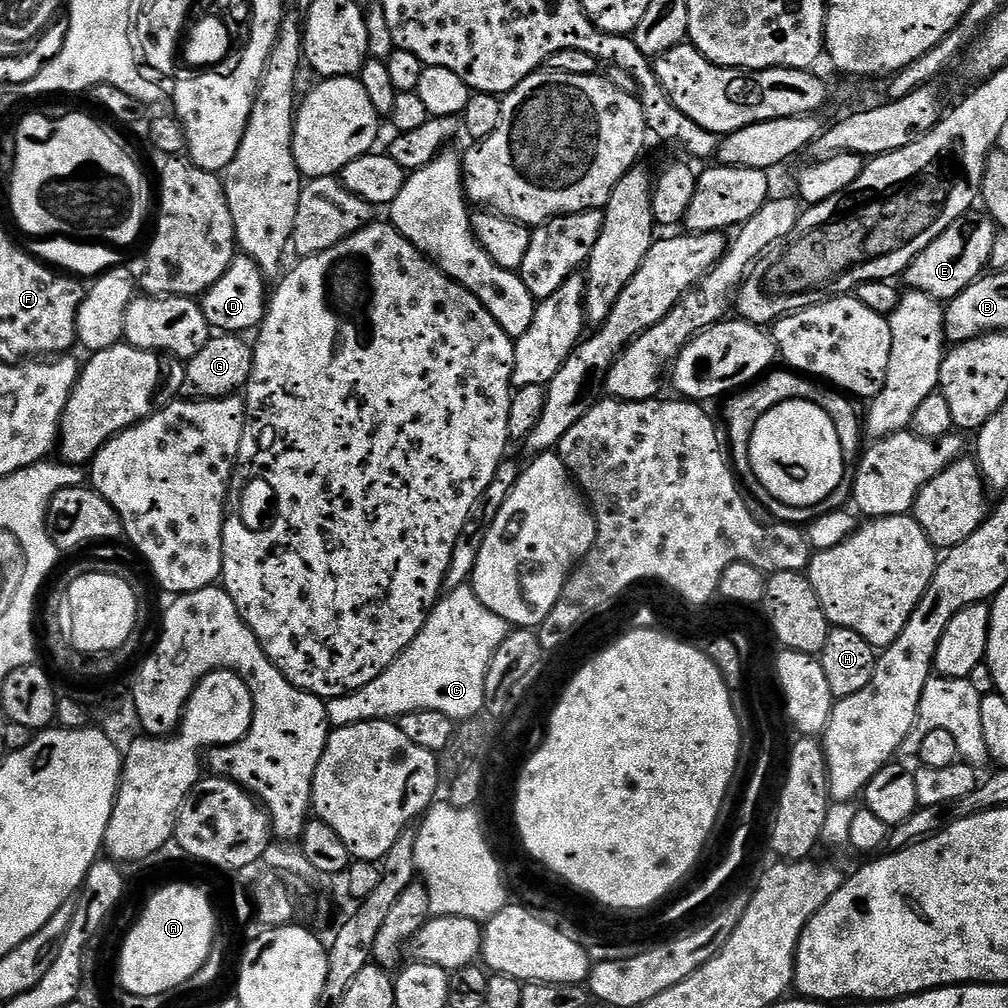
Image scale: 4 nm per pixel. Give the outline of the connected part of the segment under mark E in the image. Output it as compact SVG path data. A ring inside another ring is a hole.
M973 210L960 216L926 250L922 250L912 259L910 266L902 273L902 280L914 292L925 292L934 299L947 302L953 300L966 286L970 286L985 275L990 260L990 249L994 247L994 238L998 225L987 211Z

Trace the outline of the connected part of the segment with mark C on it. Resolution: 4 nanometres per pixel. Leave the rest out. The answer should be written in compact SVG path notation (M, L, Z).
M471 586L445 591L414 642L374 682L327 701L329 725L345 728L367 720L395 721L414 710L438 710L457 722L483 713L486 674L509 631L508 623L486 607Z

